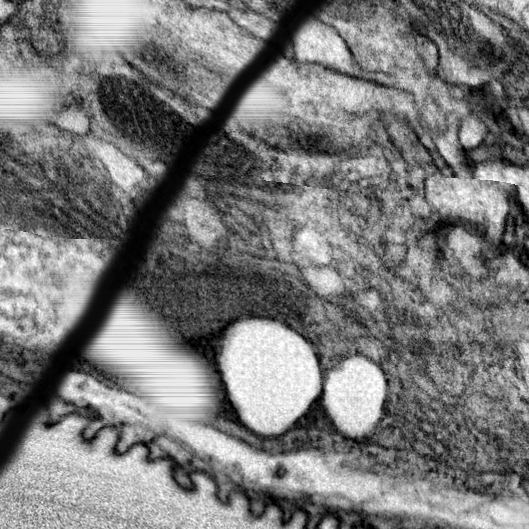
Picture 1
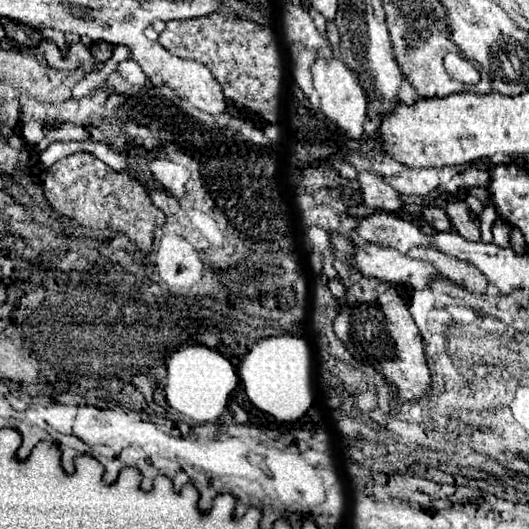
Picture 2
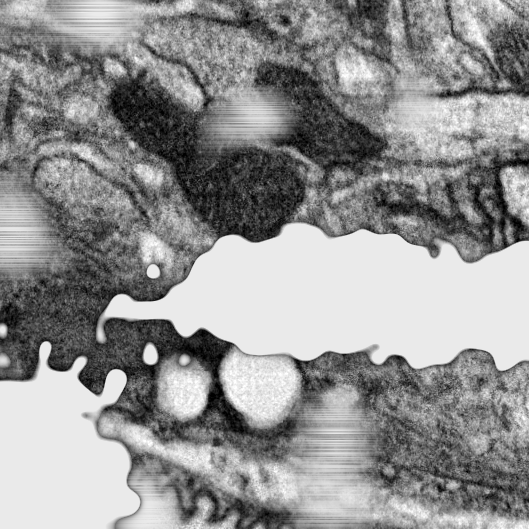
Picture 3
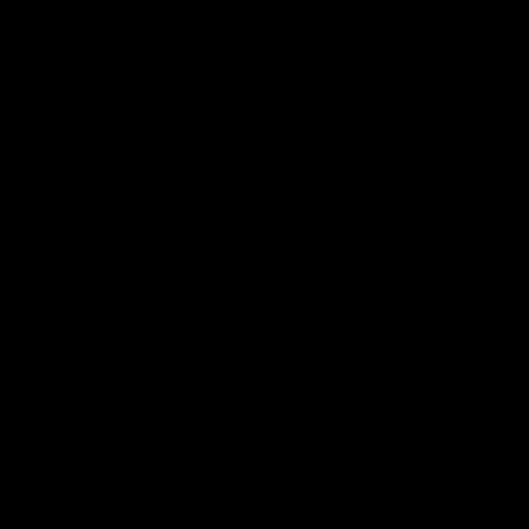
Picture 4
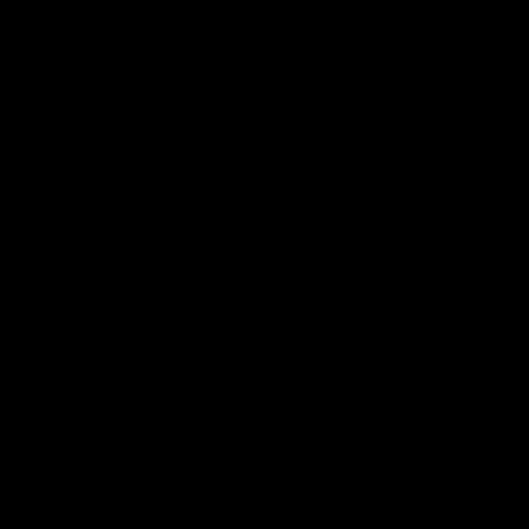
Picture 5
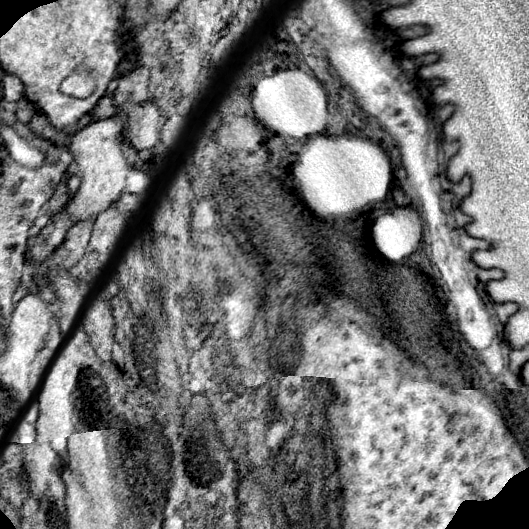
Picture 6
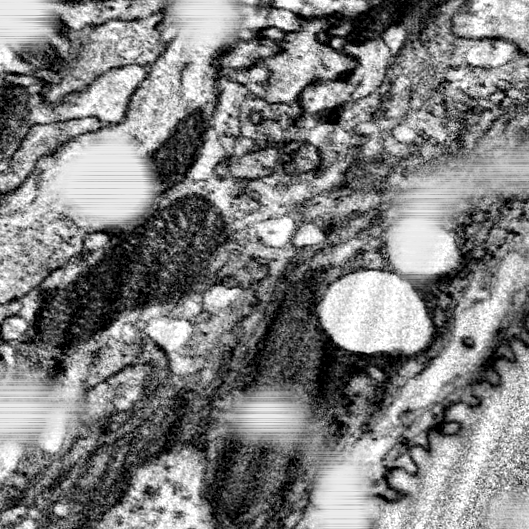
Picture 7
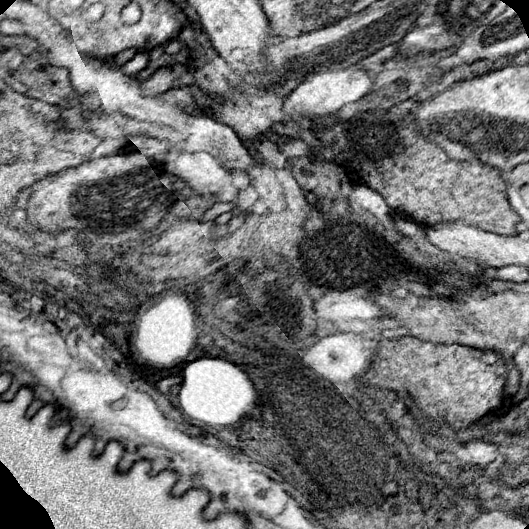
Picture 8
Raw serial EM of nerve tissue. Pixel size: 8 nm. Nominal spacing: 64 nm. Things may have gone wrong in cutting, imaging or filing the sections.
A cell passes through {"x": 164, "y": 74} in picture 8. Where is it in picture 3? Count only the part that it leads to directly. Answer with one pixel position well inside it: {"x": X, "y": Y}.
{"x": 466, "y": 198}

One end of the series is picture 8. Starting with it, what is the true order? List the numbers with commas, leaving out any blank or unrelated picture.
8, 2, 3, 7, 1, 6

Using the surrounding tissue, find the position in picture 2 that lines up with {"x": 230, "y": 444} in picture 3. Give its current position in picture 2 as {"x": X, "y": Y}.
{"x": 252, "y": 442}

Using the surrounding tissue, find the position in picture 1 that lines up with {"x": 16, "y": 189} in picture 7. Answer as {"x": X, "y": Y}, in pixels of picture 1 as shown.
{"x": 230, "y": 30}

